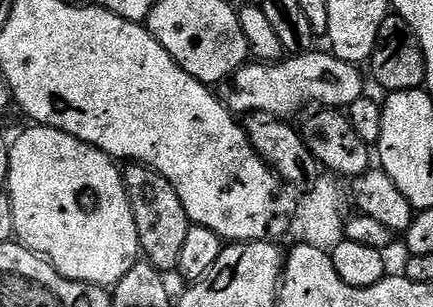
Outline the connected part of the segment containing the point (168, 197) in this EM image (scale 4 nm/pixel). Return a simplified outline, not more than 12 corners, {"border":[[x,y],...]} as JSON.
{"border":[[126,165],[144,261],[176,271],[191,227],[175,188]]}

